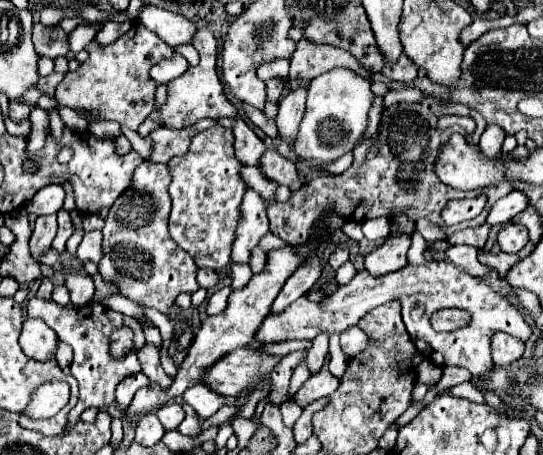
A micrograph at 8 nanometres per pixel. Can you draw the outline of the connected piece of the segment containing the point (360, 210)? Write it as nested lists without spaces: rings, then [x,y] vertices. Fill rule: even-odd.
[[[425,96],[421,104],[411,104],[411,102],[393,104],[383,110],[377,134],[355,146],[353,164],[343,174],[325,176],[323,171],[320,175],[320,168],[297,164],[298,170],[305,171],[310,177],[309,184],[303,186],[299,192],[291,192],[291,198],[287,202],[273,202],[267,206],[267,216],[271,224],[269,230],[289,244],[299,244],[305,242],[311,224],[319,218],[319,214],[325,212],[335,212],[343,220],[351,220],[351,222],[365,222],[377,216],[391,216],[391,212],[405,212],[411,220],[427,218],[429,222],[439,224],[447,236],[451,236],[455,230],[483,224],[491,206],[499,198],[507,196],[513,190],[513,186],[509,186],[509,182],[499,182],[497,186],[489,186],[483,190],[461,191],[439,182],[437,174],[433,172],[433,164],[439,146],[445,144],[453,134],[451,128],[443,132],[437,128],[437,118],[441,114],[469,114],[477,122],[475,132],[467,136],[471,144],[479,142],[479,136],[487,126],[485,118],[481,118],[481,114],[477,110],[471,110],[467,104],[439,102],[433,96]],[[482,193],[487,196],[487,204],[479,216],[461,222],[459,226],[443,224],[441,210],[449,200],[475,197]]]

